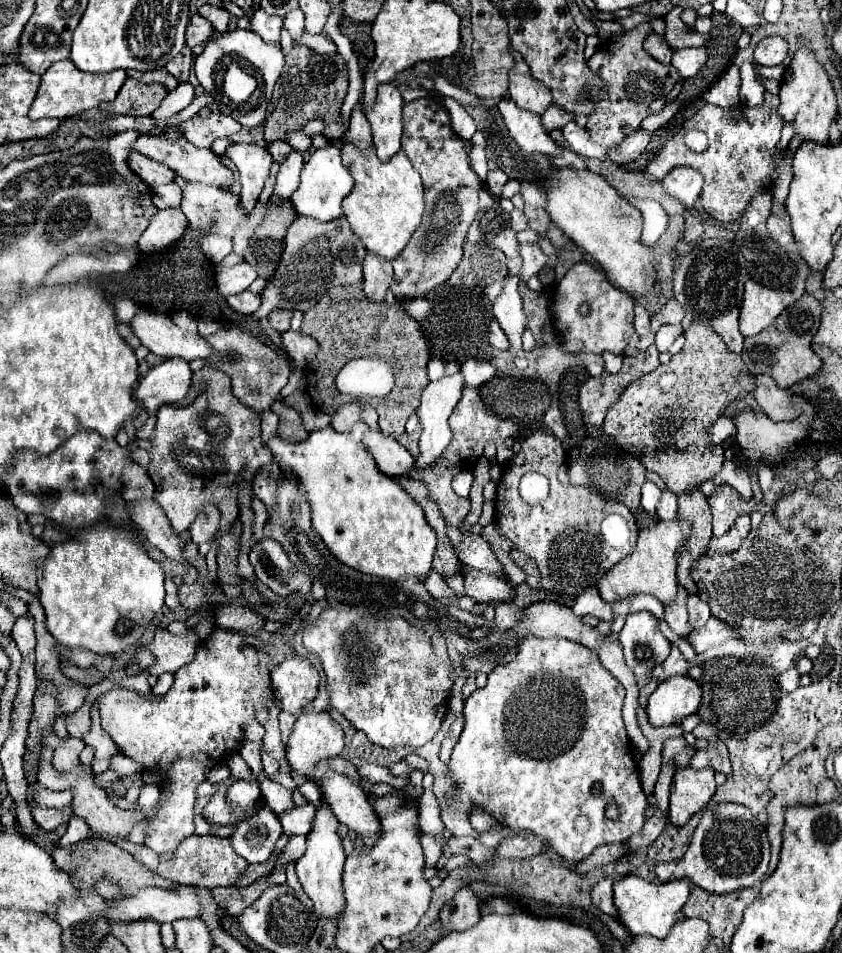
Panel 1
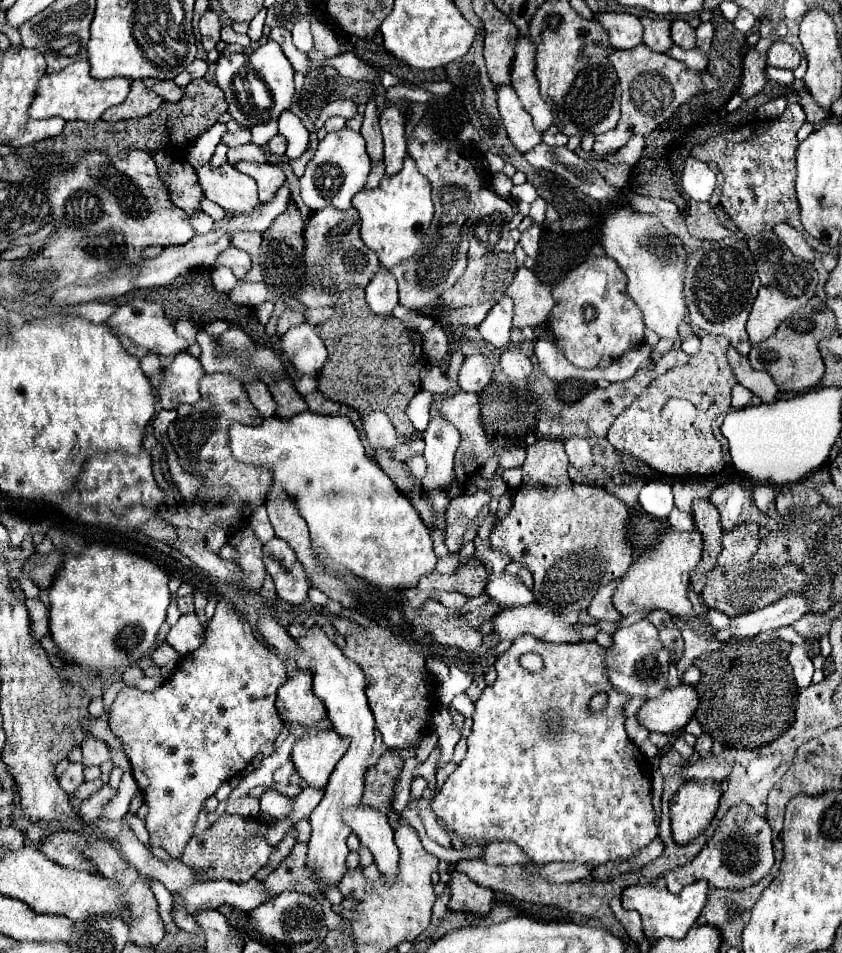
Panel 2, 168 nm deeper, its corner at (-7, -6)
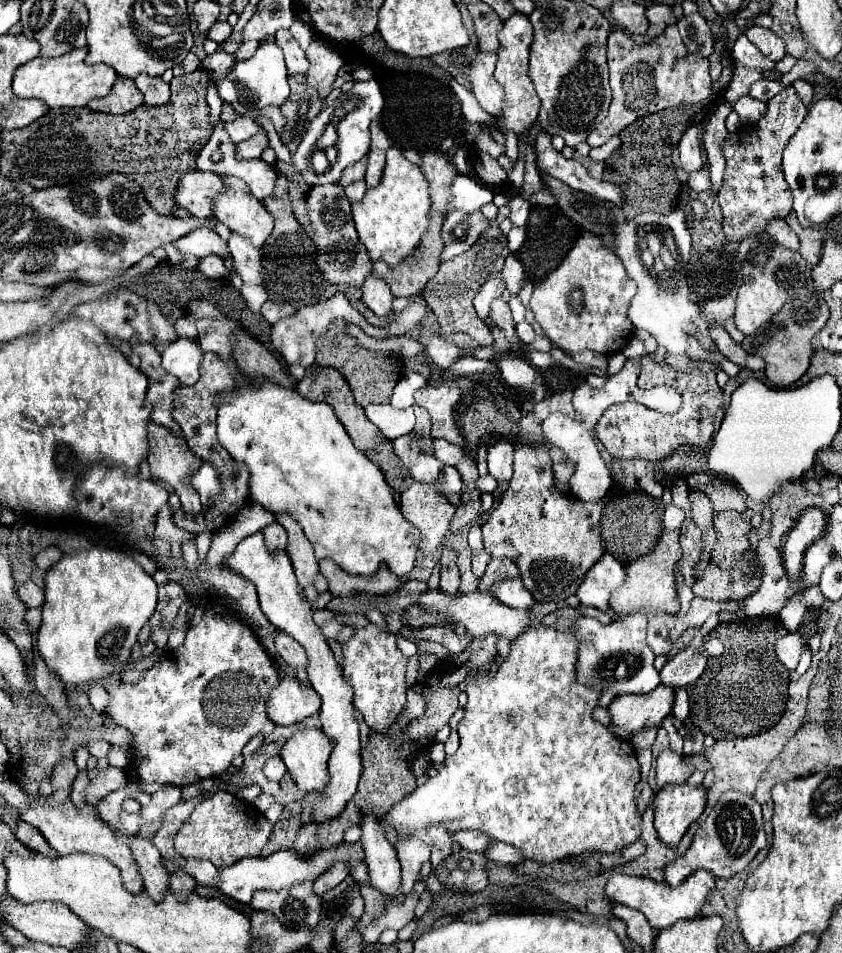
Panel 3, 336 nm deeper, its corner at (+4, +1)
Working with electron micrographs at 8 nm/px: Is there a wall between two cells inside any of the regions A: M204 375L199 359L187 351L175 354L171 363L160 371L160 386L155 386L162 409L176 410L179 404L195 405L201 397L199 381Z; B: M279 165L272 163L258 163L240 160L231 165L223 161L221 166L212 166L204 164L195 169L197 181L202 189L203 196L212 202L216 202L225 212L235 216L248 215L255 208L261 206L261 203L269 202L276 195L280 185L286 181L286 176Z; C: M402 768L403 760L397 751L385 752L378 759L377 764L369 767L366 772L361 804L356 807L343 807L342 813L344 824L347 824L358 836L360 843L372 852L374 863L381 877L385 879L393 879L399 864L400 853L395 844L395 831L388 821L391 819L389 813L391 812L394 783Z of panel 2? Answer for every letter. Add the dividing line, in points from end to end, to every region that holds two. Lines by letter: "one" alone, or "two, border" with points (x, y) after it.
A: one
B: two, border (233, 164), (237, 169), (246, 173), (255, 181), (256, 193), (260, 203)
C: two, border (361, 803), (375, 807), (388, 814)

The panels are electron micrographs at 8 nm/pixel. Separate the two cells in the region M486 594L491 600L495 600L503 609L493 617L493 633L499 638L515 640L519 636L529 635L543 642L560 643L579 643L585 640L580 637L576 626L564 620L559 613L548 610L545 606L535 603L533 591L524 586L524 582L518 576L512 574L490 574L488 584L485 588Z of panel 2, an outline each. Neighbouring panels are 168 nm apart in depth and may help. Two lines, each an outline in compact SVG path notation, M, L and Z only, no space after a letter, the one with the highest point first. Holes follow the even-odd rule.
M490 574L485 592L503 608L535 603L533 591L526 588L518 576L512 574Z
M538 603L503 608L492 620L493 633L500 639L513 641L519 636L529 635L553 644L585 641L578 634L576 626L564 620L561 614L554 613Z

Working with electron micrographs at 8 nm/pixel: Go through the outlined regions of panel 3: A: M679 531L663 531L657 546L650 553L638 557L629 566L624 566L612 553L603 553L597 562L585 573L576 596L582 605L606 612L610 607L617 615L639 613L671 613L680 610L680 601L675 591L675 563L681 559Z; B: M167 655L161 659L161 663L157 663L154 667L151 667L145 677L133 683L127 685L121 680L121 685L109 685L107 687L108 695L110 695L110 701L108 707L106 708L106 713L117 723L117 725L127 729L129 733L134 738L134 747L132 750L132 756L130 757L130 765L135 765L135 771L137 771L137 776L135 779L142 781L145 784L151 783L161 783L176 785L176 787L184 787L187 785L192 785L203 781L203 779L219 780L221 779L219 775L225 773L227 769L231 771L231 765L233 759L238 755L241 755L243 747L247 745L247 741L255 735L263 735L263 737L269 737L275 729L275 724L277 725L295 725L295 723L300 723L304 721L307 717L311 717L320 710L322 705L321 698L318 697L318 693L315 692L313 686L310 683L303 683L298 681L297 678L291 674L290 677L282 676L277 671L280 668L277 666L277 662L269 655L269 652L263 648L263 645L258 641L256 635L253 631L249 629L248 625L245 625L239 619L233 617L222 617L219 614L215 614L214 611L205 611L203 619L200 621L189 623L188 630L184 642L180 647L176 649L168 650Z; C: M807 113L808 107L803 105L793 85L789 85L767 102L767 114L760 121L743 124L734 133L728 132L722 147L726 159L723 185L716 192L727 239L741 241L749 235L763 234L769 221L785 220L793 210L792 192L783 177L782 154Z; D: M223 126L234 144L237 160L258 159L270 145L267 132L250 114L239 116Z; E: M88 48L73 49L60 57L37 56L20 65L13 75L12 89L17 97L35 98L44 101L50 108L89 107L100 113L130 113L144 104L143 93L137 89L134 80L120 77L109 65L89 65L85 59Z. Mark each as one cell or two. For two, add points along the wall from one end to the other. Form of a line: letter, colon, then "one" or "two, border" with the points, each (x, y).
A: two, border (626, 566), (624, 580), (610, 595), (610, 606)
B: two, border (281, 675), (265, 701), (265, 712), (276, 723)
C: one
D: two, border (263, 130), (259, 130), (249, 138), (234, 144)
E: two, border (118, 76), (106, 94), (93, 98), (87, 106)

